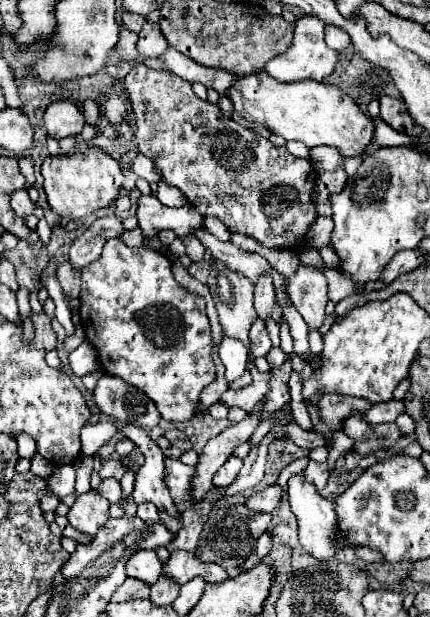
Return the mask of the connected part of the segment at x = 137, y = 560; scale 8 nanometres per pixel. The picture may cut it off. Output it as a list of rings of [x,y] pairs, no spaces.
[[[148,549],[138,551],[126,563],[126,573],[128,573],[128,577],[134,577],[146,585],[152,585],[154,581],[158,581],[160,573],[162,573],[162,563],[154,551],[148,551]]]

